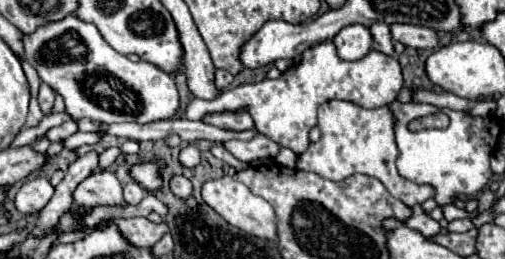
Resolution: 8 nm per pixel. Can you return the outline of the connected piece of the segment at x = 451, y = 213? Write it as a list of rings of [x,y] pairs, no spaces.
[[[454,203],[443,206],[442,211],[443,211],[444,218],[448,222],[451,222],[455,219],[465,218],[469,215],[467,211],[456,207]]]

